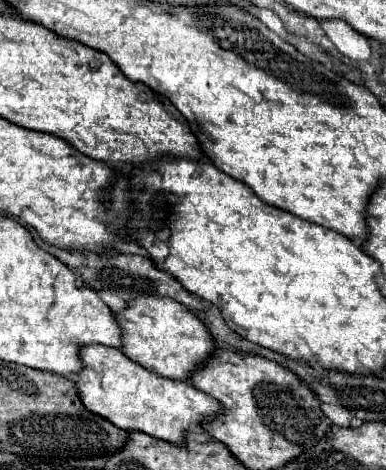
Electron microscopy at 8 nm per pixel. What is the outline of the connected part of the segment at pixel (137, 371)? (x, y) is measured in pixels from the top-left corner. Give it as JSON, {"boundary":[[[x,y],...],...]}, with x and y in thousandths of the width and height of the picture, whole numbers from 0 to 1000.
{"boundary":[[[223,736],[212,740],[212,770],[218,787],[192,809],[218,864],[326,919],[378,919],[451,949],[477,949],[492,911],[523,906],[575,872],[565,851],[518,834],[492,813],[451,813],[394,796],[358,770],[326,762],[306,740]]]}

